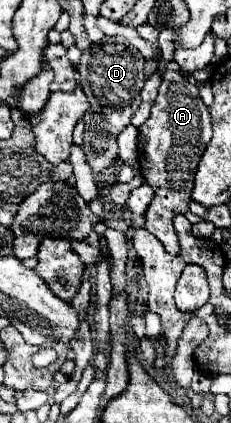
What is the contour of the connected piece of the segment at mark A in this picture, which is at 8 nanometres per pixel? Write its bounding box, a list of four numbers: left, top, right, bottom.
[138,71,210,255]

